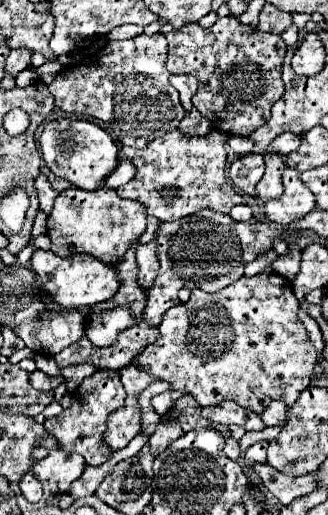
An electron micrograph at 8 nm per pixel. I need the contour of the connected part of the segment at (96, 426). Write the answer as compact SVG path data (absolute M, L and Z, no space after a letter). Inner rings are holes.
M96 371L92 377L86 377L74 391L72 391L72 405L64 409L58 417L46 419L44 427L46 431L58 441L58 447L64 451L80 453L84 459L92 459L88 463L104 463L112 457L112 449L104 443L106 433L106 421L112 411L120 409L124 405L126 391L120 383L120 377L116 371Z

